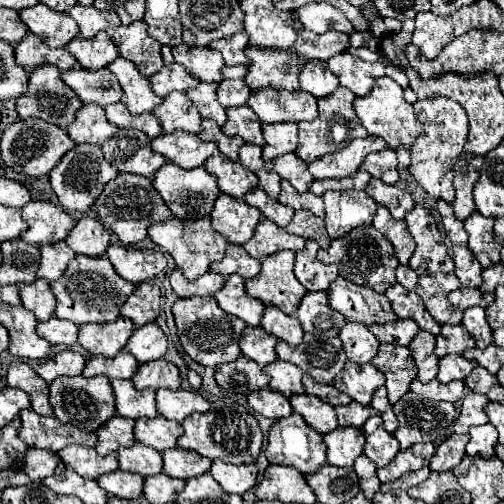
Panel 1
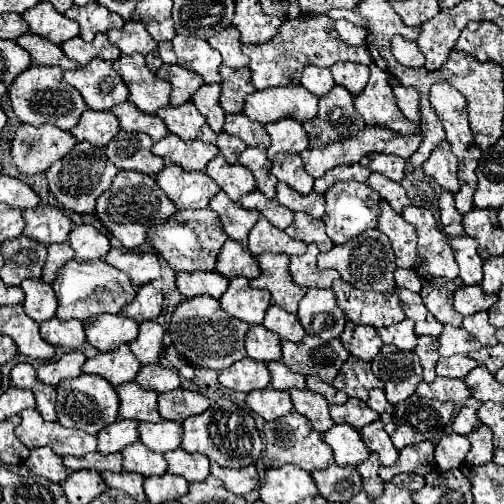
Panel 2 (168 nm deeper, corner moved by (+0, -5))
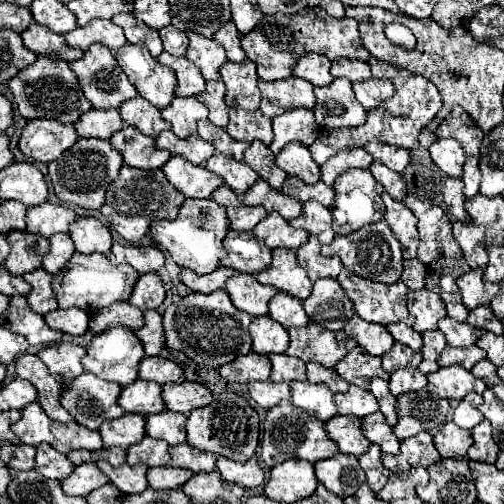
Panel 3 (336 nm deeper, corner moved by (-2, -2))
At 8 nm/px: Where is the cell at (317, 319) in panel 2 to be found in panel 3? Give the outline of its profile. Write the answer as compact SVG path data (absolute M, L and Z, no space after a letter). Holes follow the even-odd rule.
M333 278L317 280L311 296L303 302L303 308L313 324L319 324L331 332L341 330L355 314L351 300Z

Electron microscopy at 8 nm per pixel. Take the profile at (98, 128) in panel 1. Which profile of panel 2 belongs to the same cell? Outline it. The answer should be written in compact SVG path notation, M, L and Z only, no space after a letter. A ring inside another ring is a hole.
M87 109L71 133L79 141L89 141L97 147L105 147L117 135L117 131L119 131L119 121L111 111Z

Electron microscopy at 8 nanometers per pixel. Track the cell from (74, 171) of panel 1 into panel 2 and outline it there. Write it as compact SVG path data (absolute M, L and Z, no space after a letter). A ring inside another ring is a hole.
M81 141L69 151L69 155L53 163L45 175L47 175L51 193L61 203L63 209L69 209L75 213L93 213L97 197L105 189L109 189L115 173L117 173L117 167L109 161L103 147L95 147L89 141Z

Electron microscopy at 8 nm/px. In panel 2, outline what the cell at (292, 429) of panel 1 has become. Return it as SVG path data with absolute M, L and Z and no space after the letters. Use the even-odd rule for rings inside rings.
M297 411L275 421L267 421L263 433L265 433L265 451L263 451L265 467L281 467L285 463L293 463L305 471L315 471L315 469L325 469L333 461L331 449L323 443L321 433L315 431L309 419L299 415Z

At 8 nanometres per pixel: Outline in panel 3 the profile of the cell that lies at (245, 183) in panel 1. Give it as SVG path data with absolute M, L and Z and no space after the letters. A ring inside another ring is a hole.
M219 152L213 154L213 156L207 160L205 168L207 168L209 172L213 172L215 176L221 176L223 182L225 182L241 200L243 200L245 192L251 188L251 184L259 178L257 172L255 172L253 168L249 168L245 162L231 160L231 158L227 158L227 156L219 154Z

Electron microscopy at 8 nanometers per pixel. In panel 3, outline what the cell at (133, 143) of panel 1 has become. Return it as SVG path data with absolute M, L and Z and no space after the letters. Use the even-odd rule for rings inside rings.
M125 126L123 130L111 136L111 146L123 156L127 166L135 166L141 170L155 170L161 168L171 154L167 150L157 150L155 140L145 136L139 128Z

